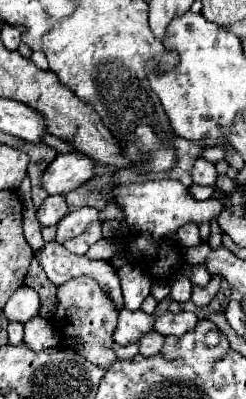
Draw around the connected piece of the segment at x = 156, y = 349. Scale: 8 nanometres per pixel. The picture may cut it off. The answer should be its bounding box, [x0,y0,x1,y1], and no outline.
[140,331,164,357]

